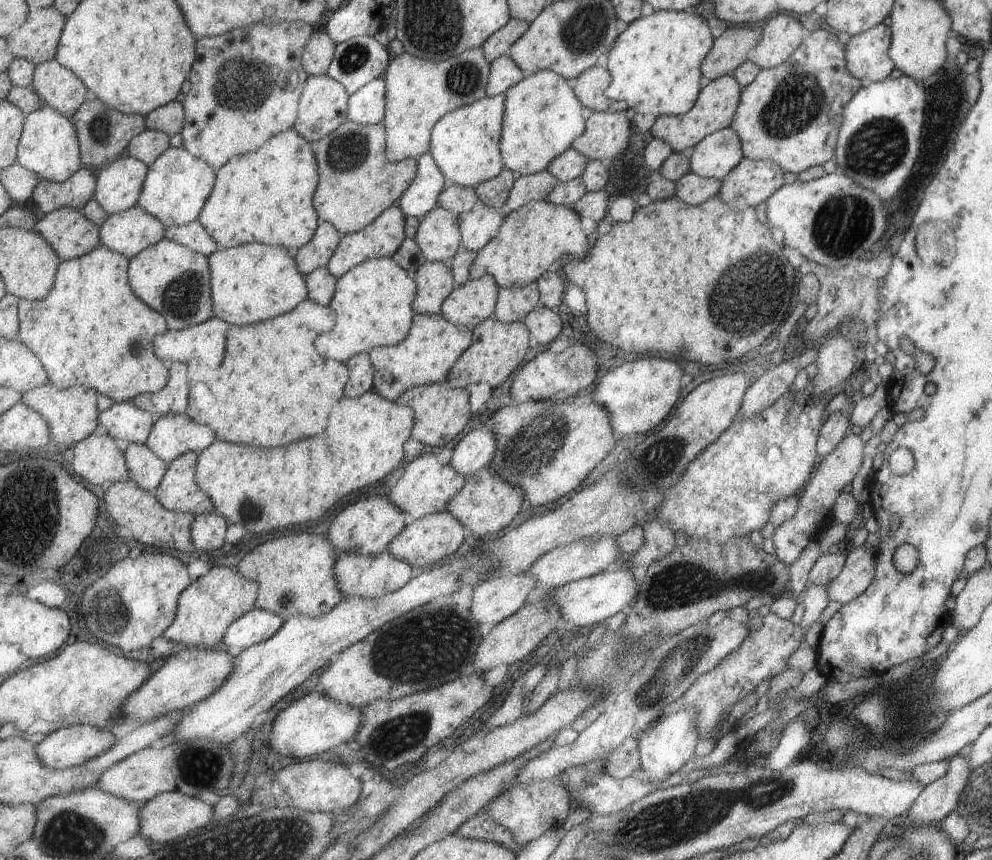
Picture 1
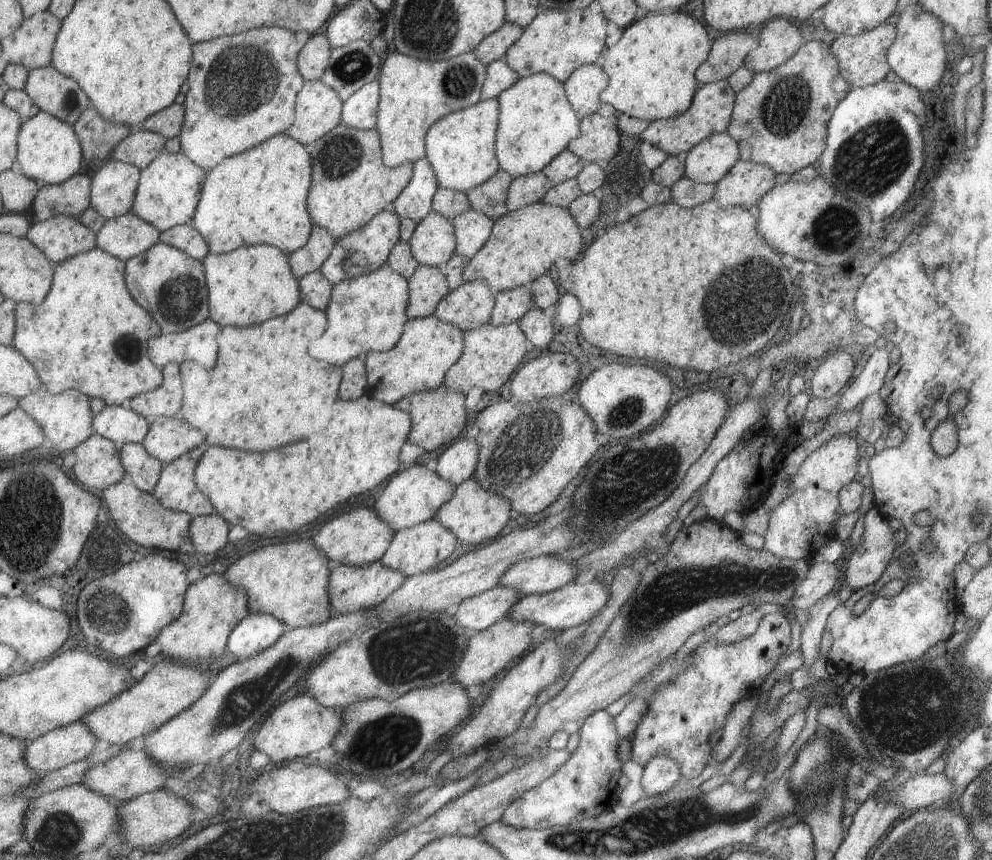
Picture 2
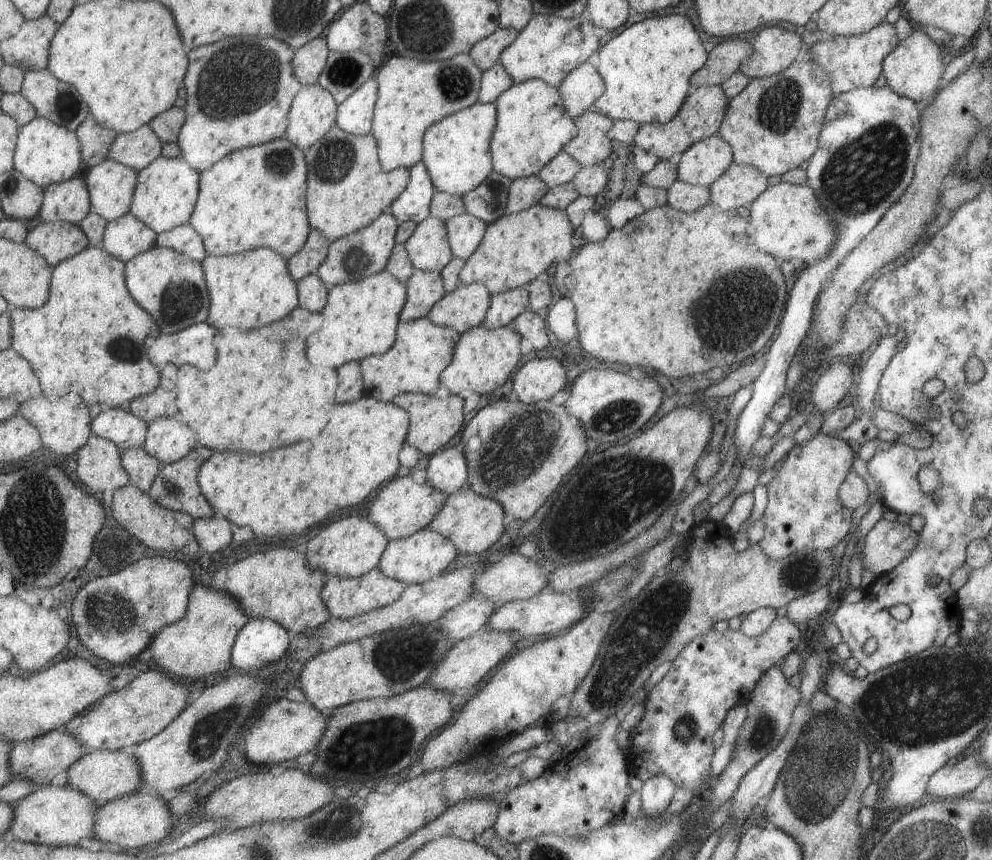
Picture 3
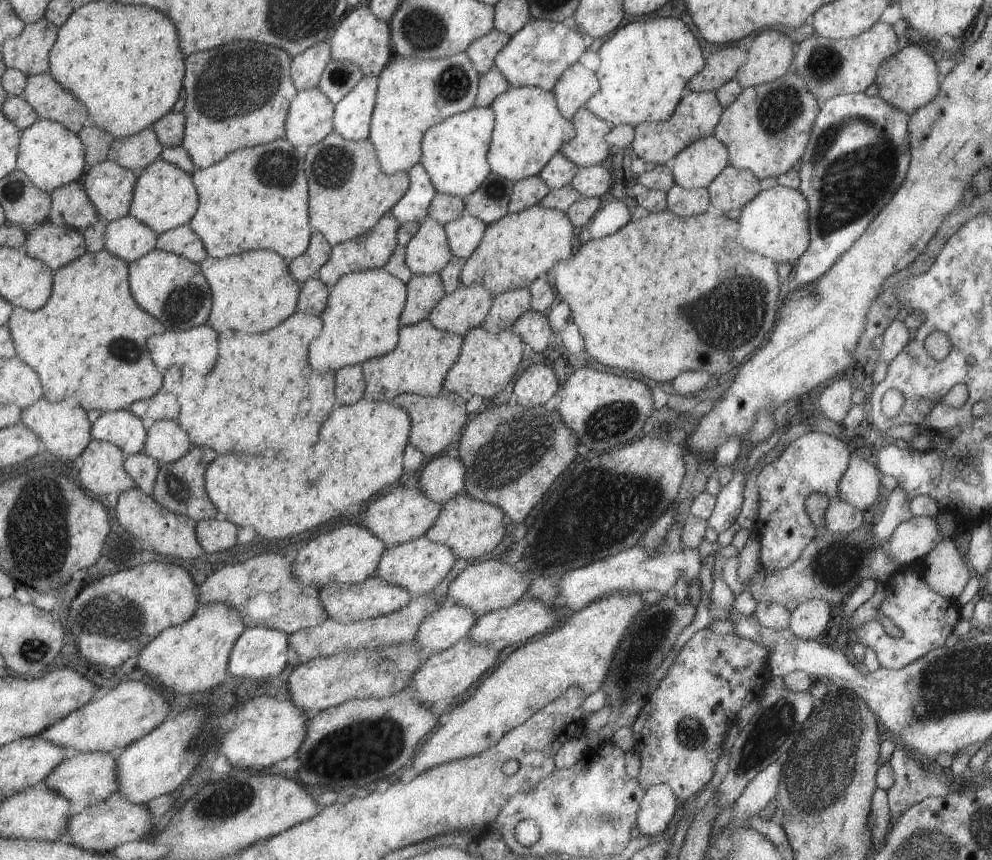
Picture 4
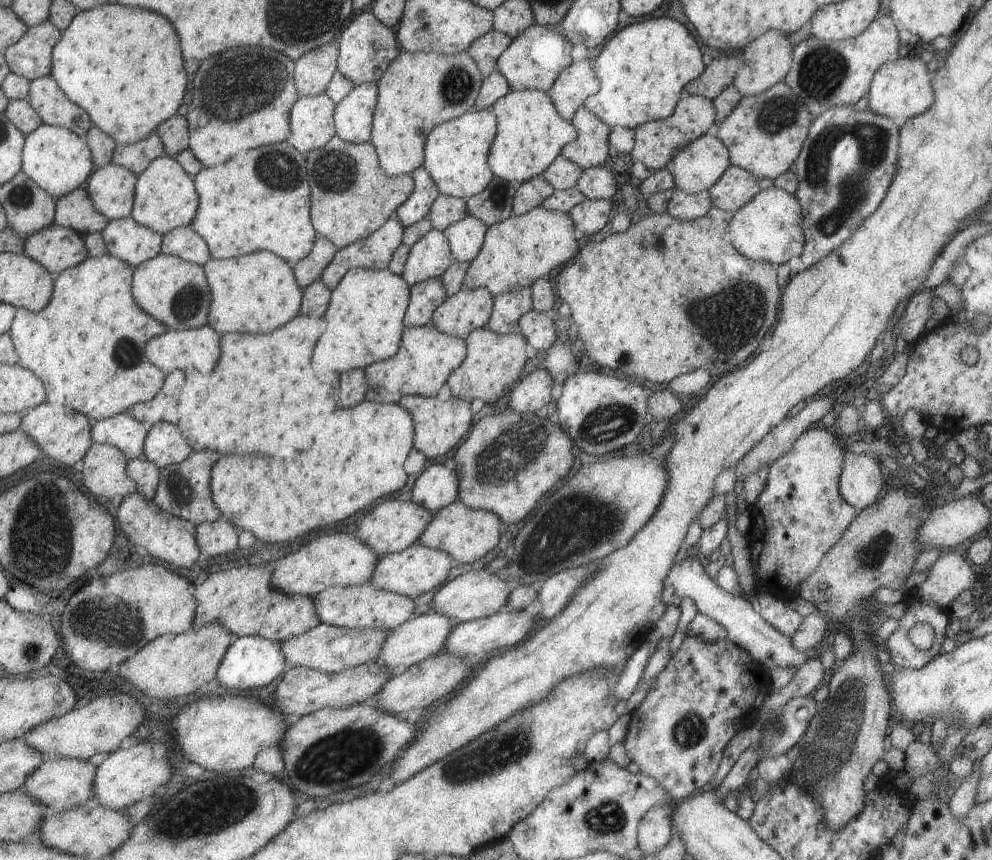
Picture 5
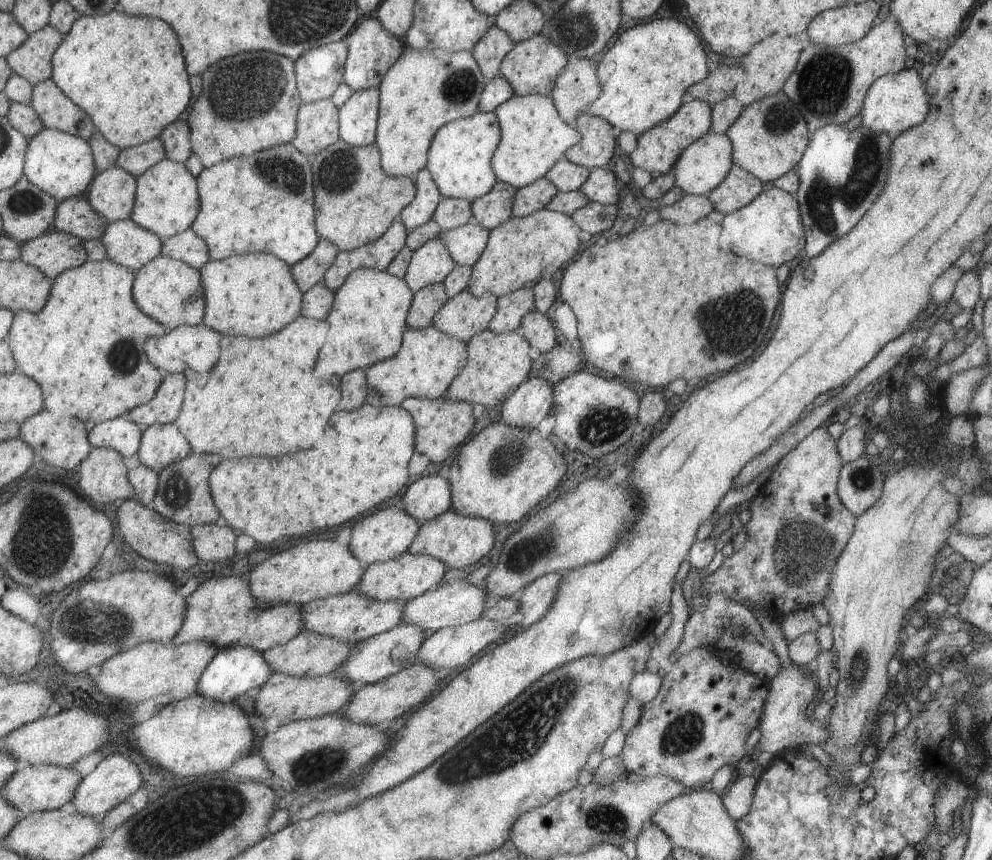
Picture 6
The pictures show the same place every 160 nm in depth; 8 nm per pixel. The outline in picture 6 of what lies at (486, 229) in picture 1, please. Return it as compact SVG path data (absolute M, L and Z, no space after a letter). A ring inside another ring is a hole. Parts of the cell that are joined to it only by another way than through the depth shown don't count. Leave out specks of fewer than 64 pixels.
M476 222L441 232L439 238L455 265L473 267L487 245L489 231Z

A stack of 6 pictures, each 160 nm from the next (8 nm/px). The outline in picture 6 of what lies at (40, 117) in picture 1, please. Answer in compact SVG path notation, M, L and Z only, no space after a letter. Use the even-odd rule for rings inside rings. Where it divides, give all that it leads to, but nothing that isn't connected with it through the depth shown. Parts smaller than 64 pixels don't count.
M43 128L41 132L28 139L22 175L30 184L49 194L58 204L67 198L83 195L96 174L87 141L51 128Z

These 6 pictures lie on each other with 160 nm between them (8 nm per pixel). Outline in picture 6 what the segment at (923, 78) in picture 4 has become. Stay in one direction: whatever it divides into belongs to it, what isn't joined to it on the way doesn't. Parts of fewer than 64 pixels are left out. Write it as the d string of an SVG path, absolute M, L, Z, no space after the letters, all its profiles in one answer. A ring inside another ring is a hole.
M903 68L901 72L894 74L883 74L879 76L867 92L862 103L861 125L873 132L883 132L897 137L903 130L915 127L925 120L929 109L929 98L925 89L925 84L921 80L918 68Z

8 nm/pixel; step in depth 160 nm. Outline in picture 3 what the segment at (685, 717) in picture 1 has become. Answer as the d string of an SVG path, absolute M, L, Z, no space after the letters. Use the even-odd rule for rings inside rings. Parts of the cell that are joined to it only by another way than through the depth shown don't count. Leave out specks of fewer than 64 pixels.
M655 775L642 782L640 794L640 816L653 819L667 808L676 786L665 775Z

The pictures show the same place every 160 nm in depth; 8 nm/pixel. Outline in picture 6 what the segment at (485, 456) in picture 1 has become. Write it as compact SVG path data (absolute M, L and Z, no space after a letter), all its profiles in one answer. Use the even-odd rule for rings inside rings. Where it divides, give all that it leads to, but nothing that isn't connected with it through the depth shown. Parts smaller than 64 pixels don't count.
M429 474L409 484L401 502L409 516L423 522L450 509L450 498L449 482L437 474Z

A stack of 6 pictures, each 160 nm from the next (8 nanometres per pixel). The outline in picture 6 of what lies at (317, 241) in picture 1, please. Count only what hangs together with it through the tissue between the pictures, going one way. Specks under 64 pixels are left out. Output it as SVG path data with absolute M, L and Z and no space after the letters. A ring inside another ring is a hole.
M321 238L309 256L290 267L293 281L302 294L323 281L337 254L337 248L329 240Z

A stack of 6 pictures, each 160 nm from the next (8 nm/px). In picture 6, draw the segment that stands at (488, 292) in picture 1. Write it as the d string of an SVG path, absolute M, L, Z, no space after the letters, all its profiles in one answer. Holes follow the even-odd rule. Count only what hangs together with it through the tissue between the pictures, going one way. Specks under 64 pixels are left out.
M463 290L449 298L433 316L432 326L467 343L471 336L486 331L496 308L496 297L489 292L479 297Z

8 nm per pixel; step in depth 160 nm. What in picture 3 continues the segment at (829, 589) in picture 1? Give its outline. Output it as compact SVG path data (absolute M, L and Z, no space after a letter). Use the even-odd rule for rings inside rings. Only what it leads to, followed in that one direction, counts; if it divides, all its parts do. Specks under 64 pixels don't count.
M880 518L860 543L860 559L863 567L877 577L906 559L917 543L918 534L909 523Z

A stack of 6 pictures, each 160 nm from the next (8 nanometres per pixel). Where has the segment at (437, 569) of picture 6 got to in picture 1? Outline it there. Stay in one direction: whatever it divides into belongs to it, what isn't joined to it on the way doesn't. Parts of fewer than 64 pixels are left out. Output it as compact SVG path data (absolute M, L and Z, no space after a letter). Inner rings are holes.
M445 510L433 513L418 519L411 519L387 545L387 552L396 559L407 562L411 568L419 571L423 568L434 566L441 558L449 556L459 548L459 544L467 535L464 526Z

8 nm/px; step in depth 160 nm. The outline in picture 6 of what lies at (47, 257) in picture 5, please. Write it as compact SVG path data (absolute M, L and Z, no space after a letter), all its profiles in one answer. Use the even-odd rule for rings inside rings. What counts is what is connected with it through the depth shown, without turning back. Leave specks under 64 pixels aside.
M56 230L21 244L20 260L35 266L47 279L55 279L65 270L86 262L83 240L73 234Z

